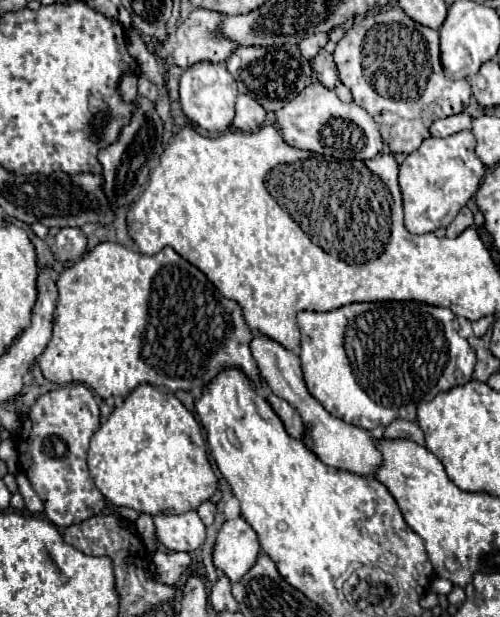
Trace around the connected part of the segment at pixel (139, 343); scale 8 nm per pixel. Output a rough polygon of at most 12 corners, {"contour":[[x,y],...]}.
{"contour":[[173,248],[59,274],[55,384],[259,380],[237,302]]}

